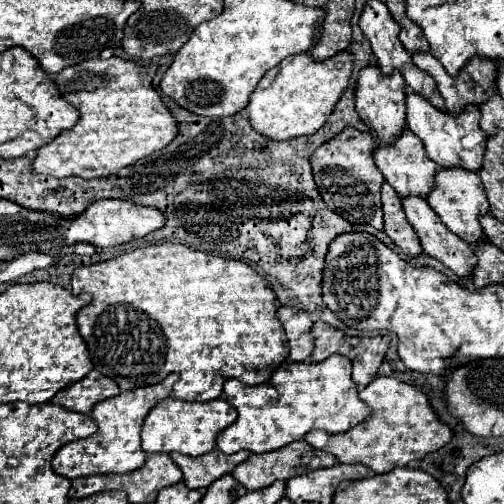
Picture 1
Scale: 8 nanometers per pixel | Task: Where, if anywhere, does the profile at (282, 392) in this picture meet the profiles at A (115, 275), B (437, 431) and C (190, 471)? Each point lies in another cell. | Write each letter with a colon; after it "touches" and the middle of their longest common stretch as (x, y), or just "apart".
A: touches (250, 384)
B: touches (348, 428)
C: touches (232, 452)

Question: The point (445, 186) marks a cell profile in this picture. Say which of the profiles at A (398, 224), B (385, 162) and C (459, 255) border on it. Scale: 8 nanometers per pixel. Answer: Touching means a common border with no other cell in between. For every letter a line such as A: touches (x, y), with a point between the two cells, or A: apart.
A: apart
B: touches (433, 183)
C: touches (445, 224)

